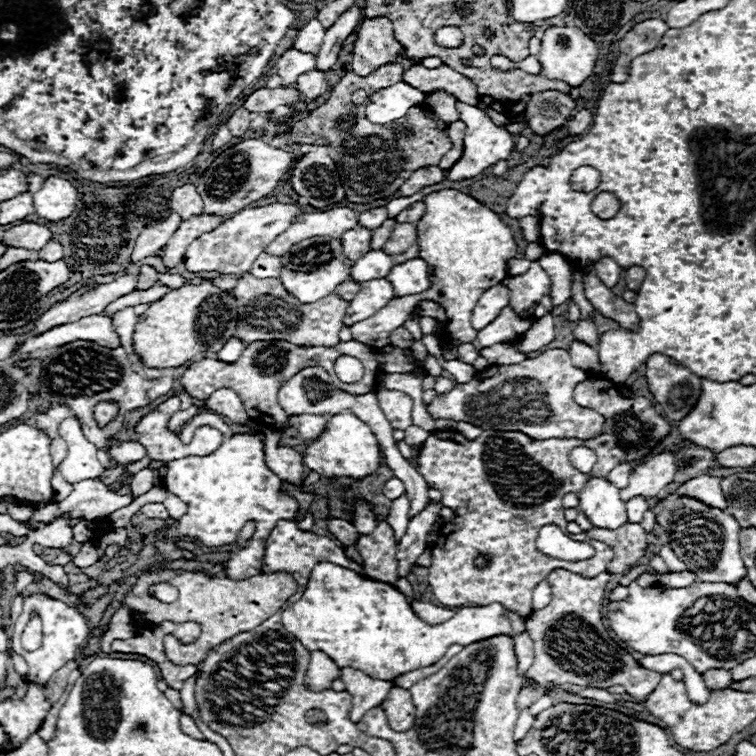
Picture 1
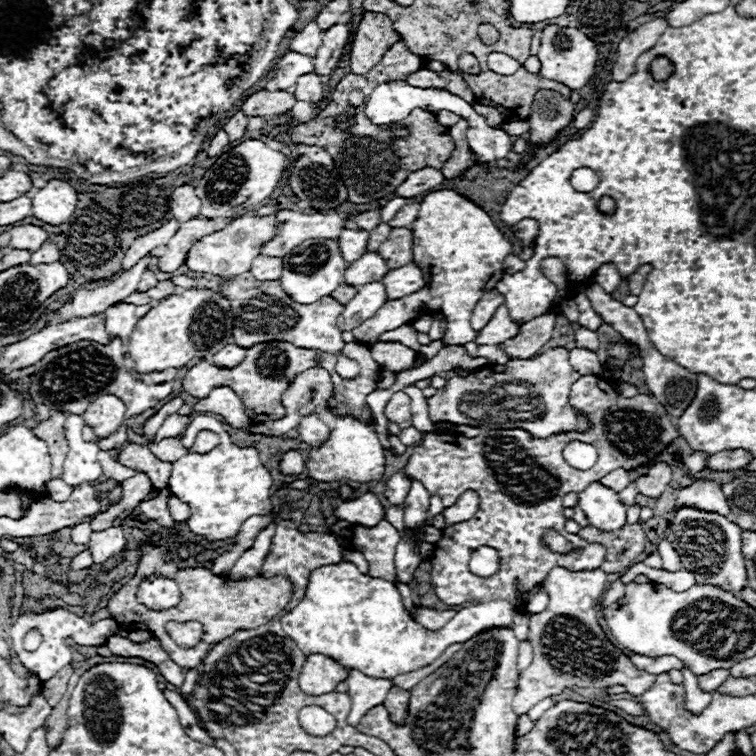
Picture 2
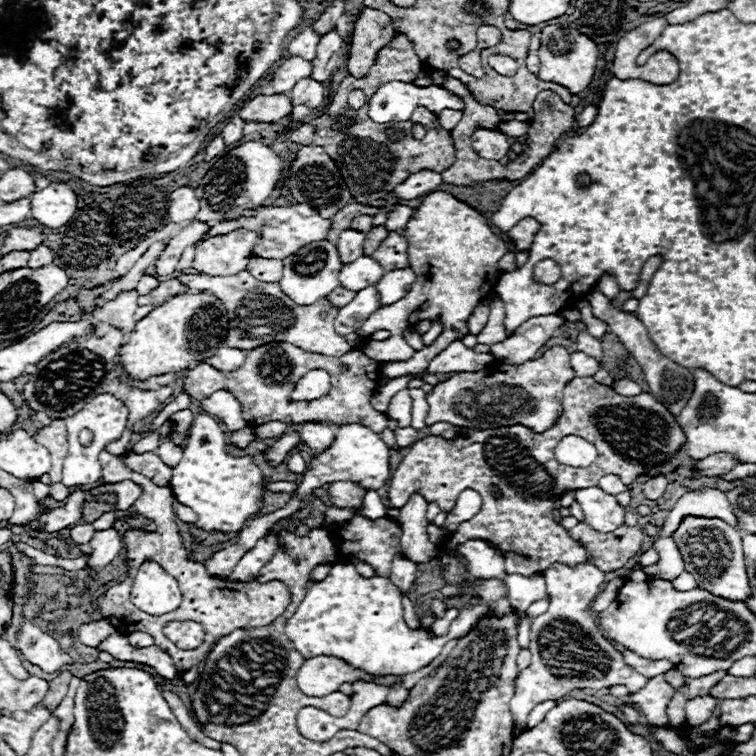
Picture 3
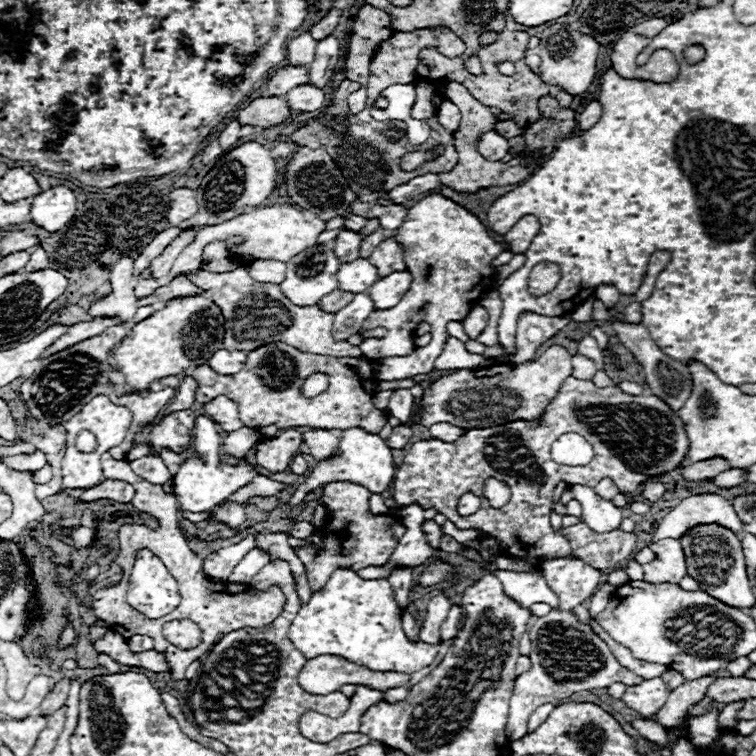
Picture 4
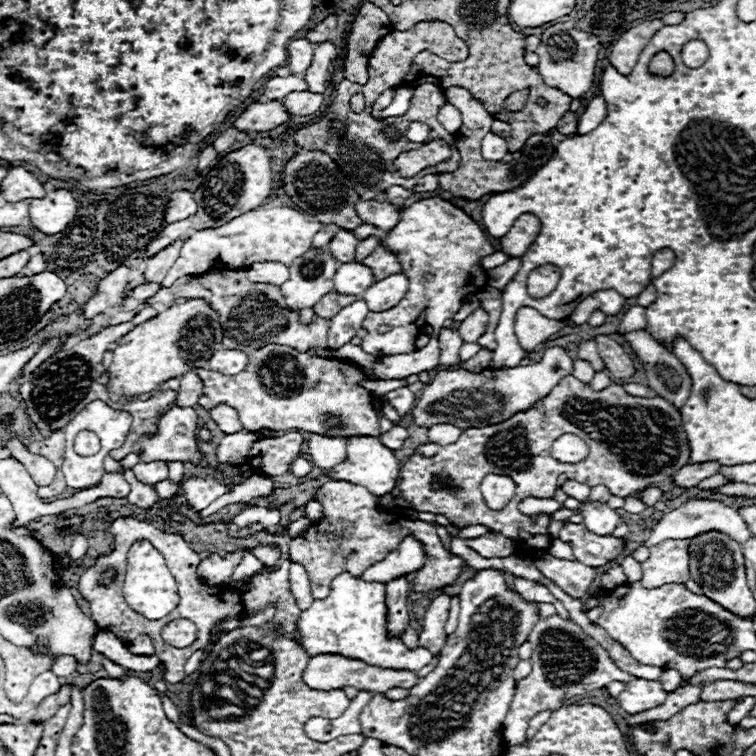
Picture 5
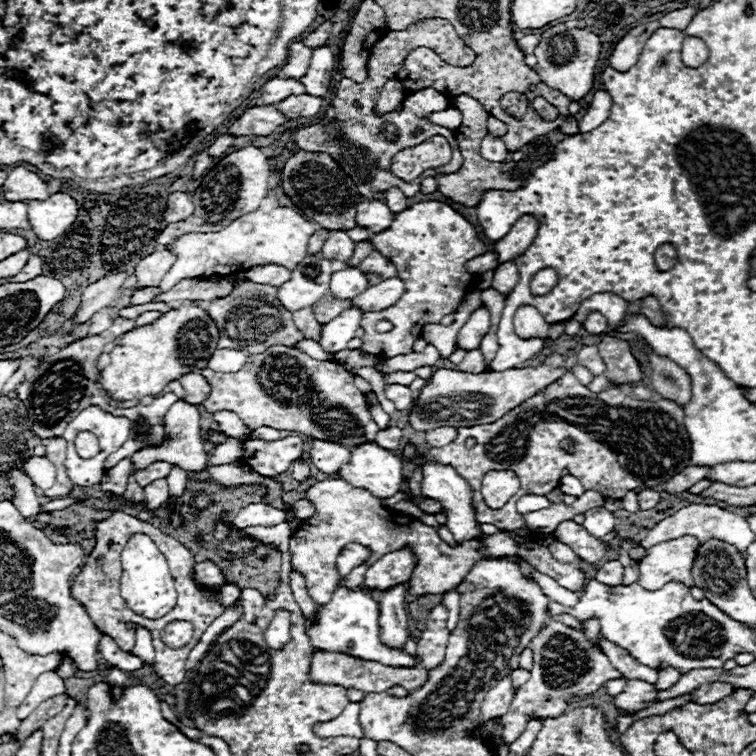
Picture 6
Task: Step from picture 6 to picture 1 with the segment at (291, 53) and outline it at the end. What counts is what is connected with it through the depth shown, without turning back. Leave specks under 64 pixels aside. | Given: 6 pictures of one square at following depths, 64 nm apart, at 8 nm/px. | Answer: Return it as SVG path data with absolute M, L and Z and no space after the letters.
M314 18L310 20L296 36L294 40L294 48L300 50L300 52L310 52L310 54L318 54L320 46L322 46L322 40L324 40L324 28L322 24Z

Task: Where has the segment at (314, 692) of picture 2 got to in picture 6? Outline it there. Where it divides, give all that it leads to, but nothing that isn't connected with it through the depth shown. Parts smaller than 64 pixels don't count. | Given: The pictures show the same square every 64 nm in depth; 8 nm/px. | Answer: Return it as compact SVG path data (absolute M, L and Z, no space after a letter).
M316 652L314 654L314 664L310 666L312 674L310 678L316 682L330 682L330 684L338 684L344 688L356 688L362 690L364 694L370 692L384 692L396 684L404 686L408 692L420 688L426 684L428 680L428 670L422 668L402 668L402 666L384 666L372 660L362 660L362 658L354 658L342 652Z

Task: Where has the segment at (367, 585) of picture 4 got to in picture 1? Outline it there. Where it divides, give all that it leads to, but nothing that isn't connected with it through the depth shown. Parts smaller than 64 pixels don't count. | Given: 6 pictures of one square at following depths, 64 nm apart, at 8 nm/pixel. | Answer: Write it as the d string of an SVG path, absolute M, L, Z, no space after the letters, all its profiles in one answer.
M322 562L314 566L302 598L282 612L282 624L304 648L310 652L326 652L340 668L350 666L378 680L394 680L400 674L438 662L452 644L466 646L474 640L496 636L498 632L512 634L506 612L498 602L468 606L460 608L448 622L430 626L414 616L406 598L392 584L370 580L338 564Z

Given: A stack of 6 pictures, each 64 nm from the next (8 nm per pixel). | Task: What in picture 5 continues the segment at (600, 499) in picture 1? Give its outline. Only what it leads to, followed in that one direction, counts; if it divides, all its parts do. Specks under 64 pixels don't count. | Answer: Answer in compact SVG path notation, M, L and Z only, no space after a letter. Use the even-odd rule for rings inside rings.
M566 480L566 482L562 484L562 490L564 490L568 496L578 498L578 500L586 500L586 498L588 498L588 492L590 492L588 486L584 486L584 484L580 484L580 482L574 482L574 480ZM600 502L588 504L584 508L582 516L584 516L584 526L598 536L612 534L612 530L620 524L620 516L612 508L608 508L606 504L600 504Z

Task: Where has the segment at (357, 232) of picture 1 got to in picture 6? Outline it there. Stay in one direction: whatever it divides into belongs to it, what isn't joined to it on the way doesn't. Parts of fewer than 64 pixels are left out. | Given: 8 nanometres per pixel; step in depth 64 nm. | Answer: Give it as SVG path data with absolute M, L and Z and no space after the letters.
M334 230L330 234L330 238L322 246L322 256L328 258L328 260L342 260L342 262L346 262L352 256L354 246L356 246L356 242L350 240L344 230Z

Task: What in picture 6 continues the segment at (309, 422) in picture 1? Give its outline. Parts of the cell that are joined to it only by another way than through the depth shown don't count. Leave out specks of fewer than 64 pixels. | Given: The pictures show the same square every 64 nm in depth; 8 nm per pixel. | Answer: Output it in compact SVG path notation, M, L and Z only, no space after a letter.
M314 440L310 456L312 456L310 458L312 464L320 472L324 472L324 474L336 474L350 460L350 450L346 446L342 446L342 444Z

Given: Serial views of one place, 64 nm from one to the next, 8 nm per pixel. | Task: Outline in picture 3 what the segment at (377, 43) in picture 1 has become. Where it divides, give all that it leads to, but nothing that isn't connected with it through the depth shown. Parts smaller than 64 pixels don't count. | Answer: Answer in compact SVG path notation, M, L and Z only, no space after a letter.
M362 8L351 35L348 74L354 78L364 78L376 62L380 48L384 48L394 36L396 30L388 14L374 8Z

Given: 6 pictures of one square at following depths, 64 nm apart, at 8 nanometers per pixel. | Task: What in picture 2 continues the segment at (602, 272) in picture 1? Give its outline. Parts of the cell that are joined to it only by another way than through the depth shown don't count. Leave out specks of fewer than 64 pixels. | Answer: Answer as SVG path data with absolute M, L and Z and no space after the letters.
M604 264L604 266L596 272L594 280L596 280L608 294L612 294L612 292L620 286L620 274L618 274L618 270L616 270L612 264Z

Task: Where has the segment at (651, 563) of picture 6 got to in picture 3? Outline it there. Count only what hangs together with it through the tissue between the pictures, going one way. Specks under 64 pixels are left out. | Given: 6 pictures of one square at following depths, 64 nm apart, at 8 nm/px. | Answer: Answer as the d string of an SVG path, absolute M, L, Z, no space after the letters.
M658 538L654 542L654 550L658 552L660 560L644 568L648 580L674 580L684 572L684 558L672 538Z

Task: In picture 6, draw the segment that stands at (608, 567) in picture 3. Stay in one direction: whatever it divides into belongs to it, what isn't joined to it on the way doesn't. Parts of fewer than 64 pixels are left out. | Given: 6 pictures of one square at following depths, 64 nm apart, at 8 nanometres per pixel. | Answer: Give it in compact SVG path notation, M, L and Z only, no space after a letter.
M574 520L560 522L558 528L554 530L554 536L556 536L556 540L562 540L564 544L570 544L570 548L574 548L574 552L578 552L578 556L586 562L598 562L604 556L604 552L608 550L604 542L590 536Z

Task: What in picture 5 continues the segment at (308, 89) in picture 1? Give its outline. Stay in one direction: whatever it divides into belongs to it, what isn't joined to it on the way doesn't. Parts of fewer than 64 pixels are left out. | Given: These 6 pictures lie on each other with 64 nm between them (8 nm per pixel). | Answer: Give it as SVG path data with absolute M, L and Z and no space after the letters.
M290 92L290 96L284 96L282 104L290 116L310 116L320 110L322 96L312 92Z

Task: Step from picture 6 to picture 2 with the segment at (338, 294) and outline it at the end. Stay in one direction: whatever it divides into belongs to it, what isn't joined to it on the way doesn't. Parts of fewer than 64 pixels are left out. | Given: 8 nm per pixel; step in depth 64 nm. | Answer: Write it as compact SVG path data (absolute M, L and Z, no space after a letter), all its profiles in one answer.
M366 252L364 256L360 256L356 262L352 262L346 268L344 284L362 286L368 282L376 282L376 280L382 280L382 276L386 276L386 272L388 272L388 268L386 268L384 260L376 252Z

